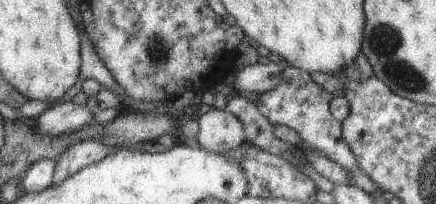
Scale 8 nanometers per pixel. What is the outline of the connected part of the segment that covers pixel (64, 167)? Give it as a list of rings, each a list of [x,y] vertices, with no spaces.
[[[85,140],[72,145],[57,161],[53,174],[53,183],[62,184],[68,177],[75,175],[80,169],[99,163],[113,150],[107,141]]]

